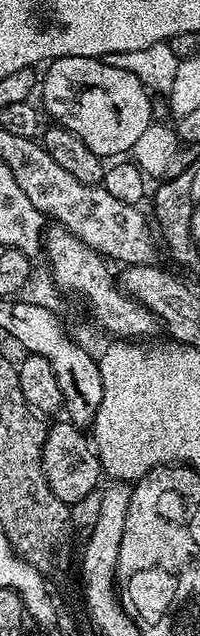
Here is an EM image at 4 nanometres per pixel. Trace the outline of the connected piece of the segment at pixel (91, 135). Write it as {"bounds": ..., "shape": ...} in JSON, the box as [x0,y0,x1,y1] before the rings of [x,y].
{"bounds":[42,57,154,157],"shape":[[[62,57],[61,59],[53,59],[51,63],[47,64],[45,75],[42,75],[42,91],[44,87],[44,107],[43,110],[53,115],[57,119],[55,121],[61,128],[64,128],[71,134],[76,135],[85,143],[85,145],[92,150],[99,157],[107,157],[106,155],[116,155],[112,157],[120,157],[123,153],[131,152],[132,146],[138,141],[148,126],[154,123],[152,118],[152,99],[147,87],[144,86],[142,81],[138,81],[138,77],[134,77],[134,73],[130,73],[126,69],[116,66],[115,62],[105,61],[103,58],[91,59],[90,57]]]}

